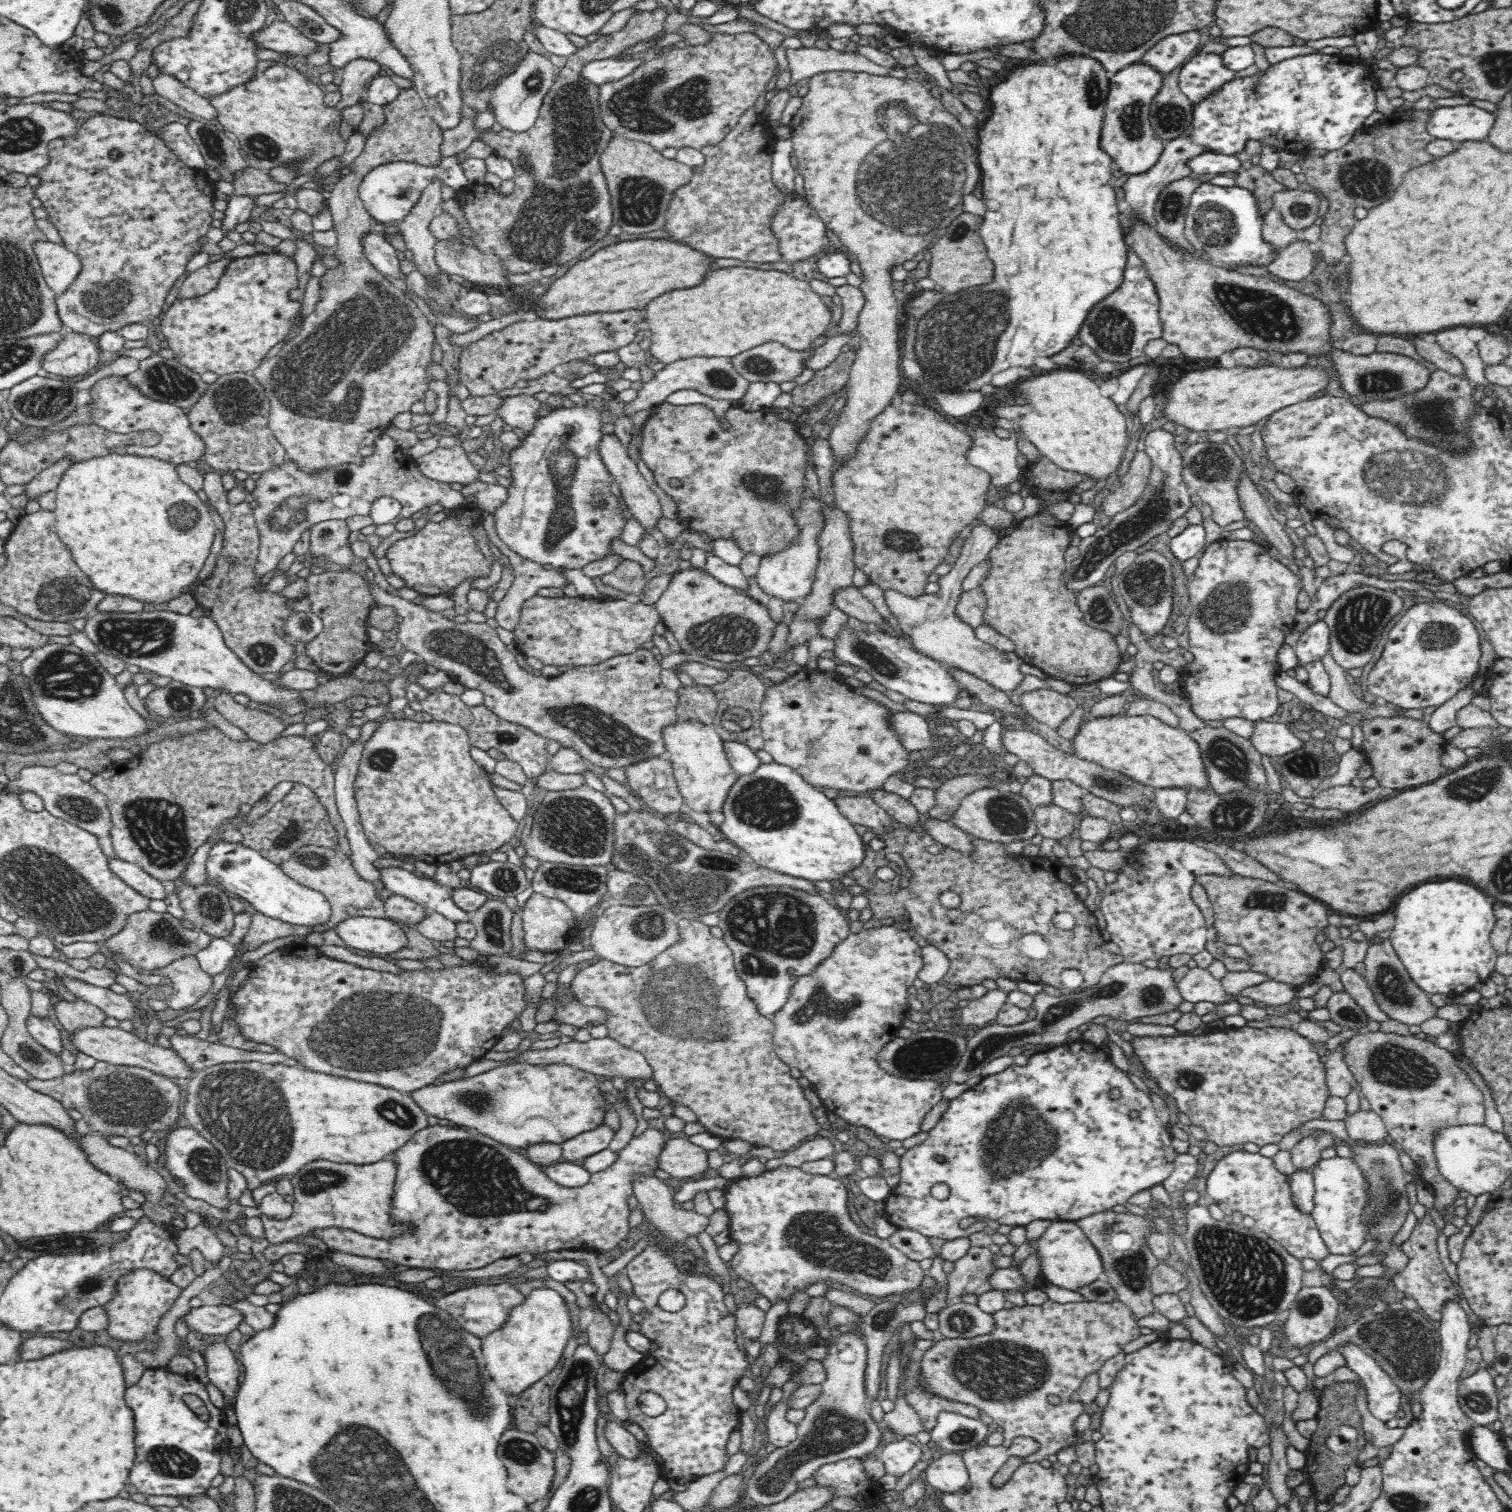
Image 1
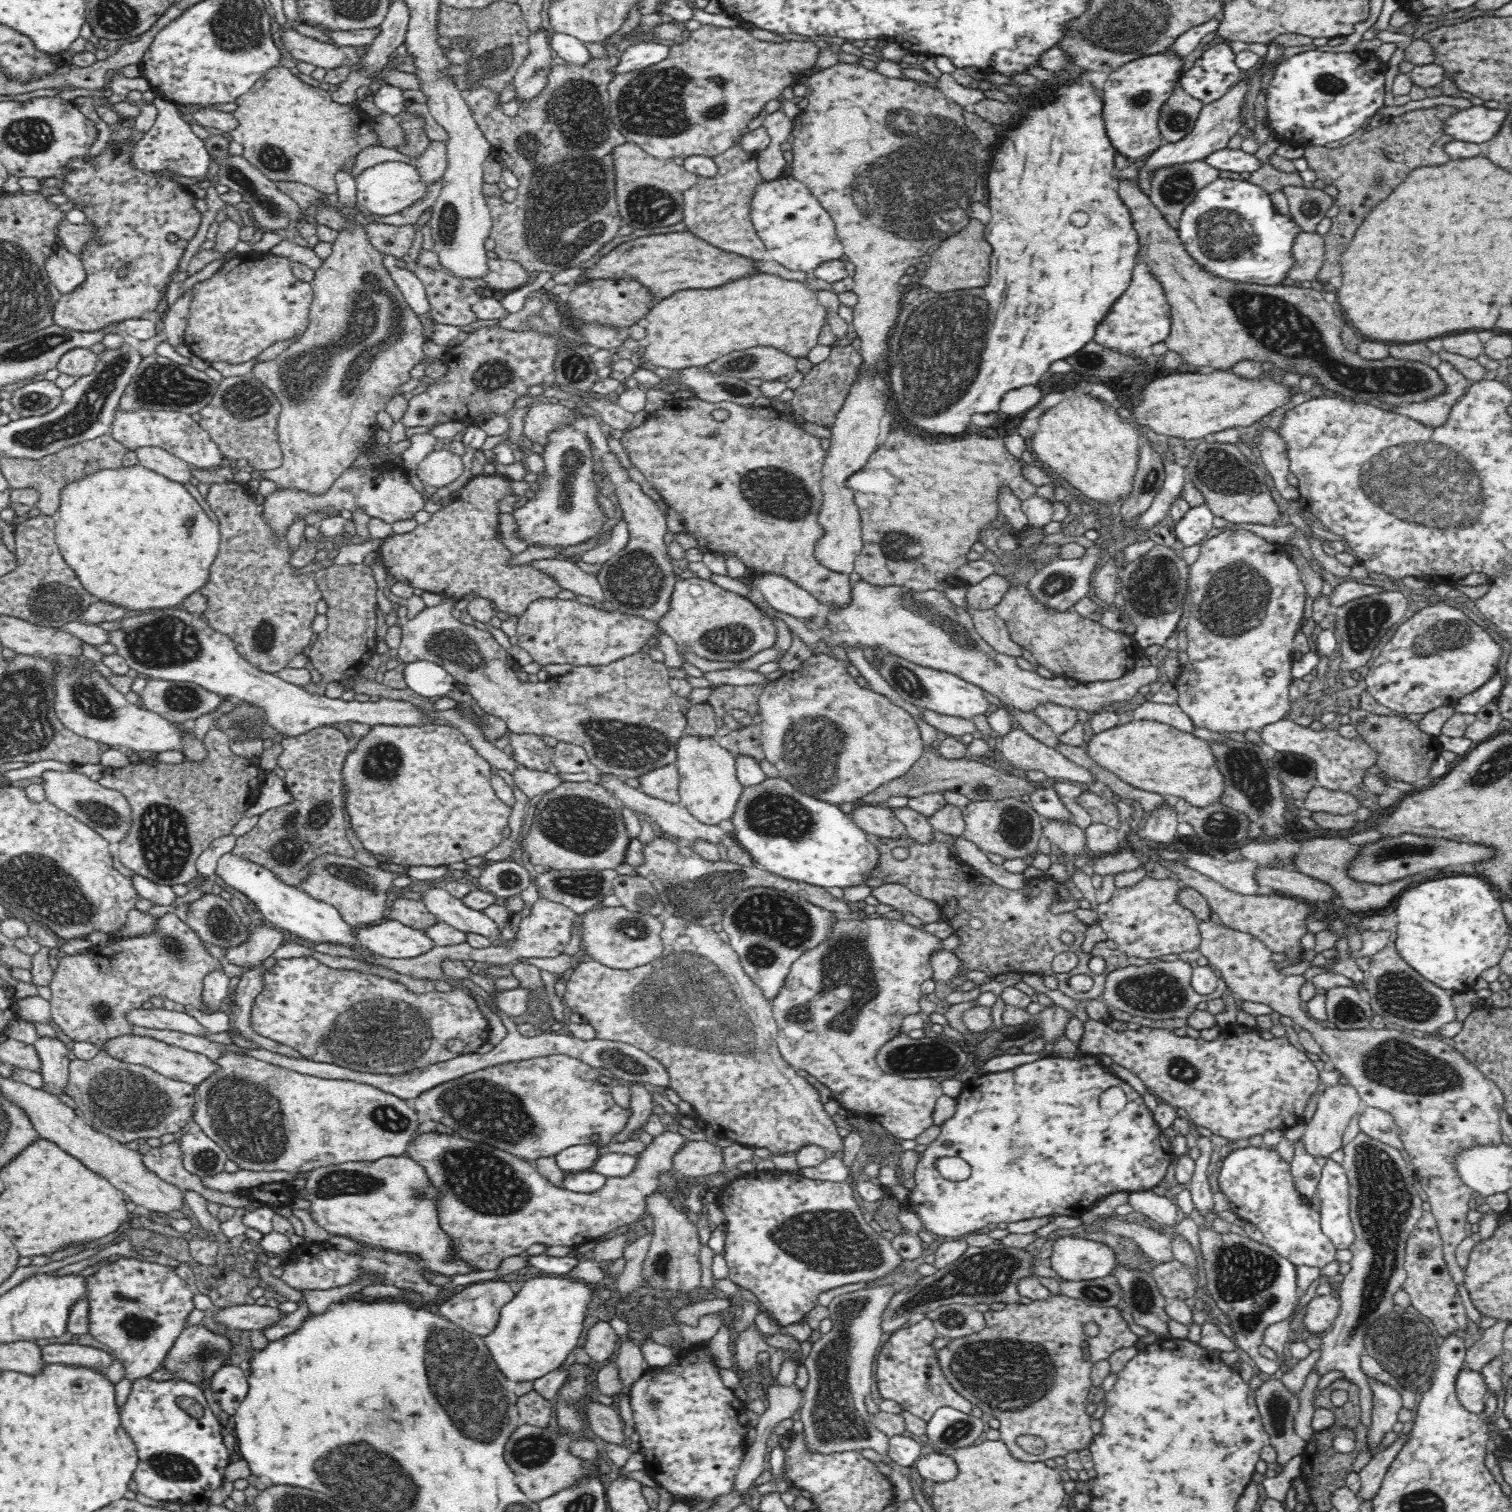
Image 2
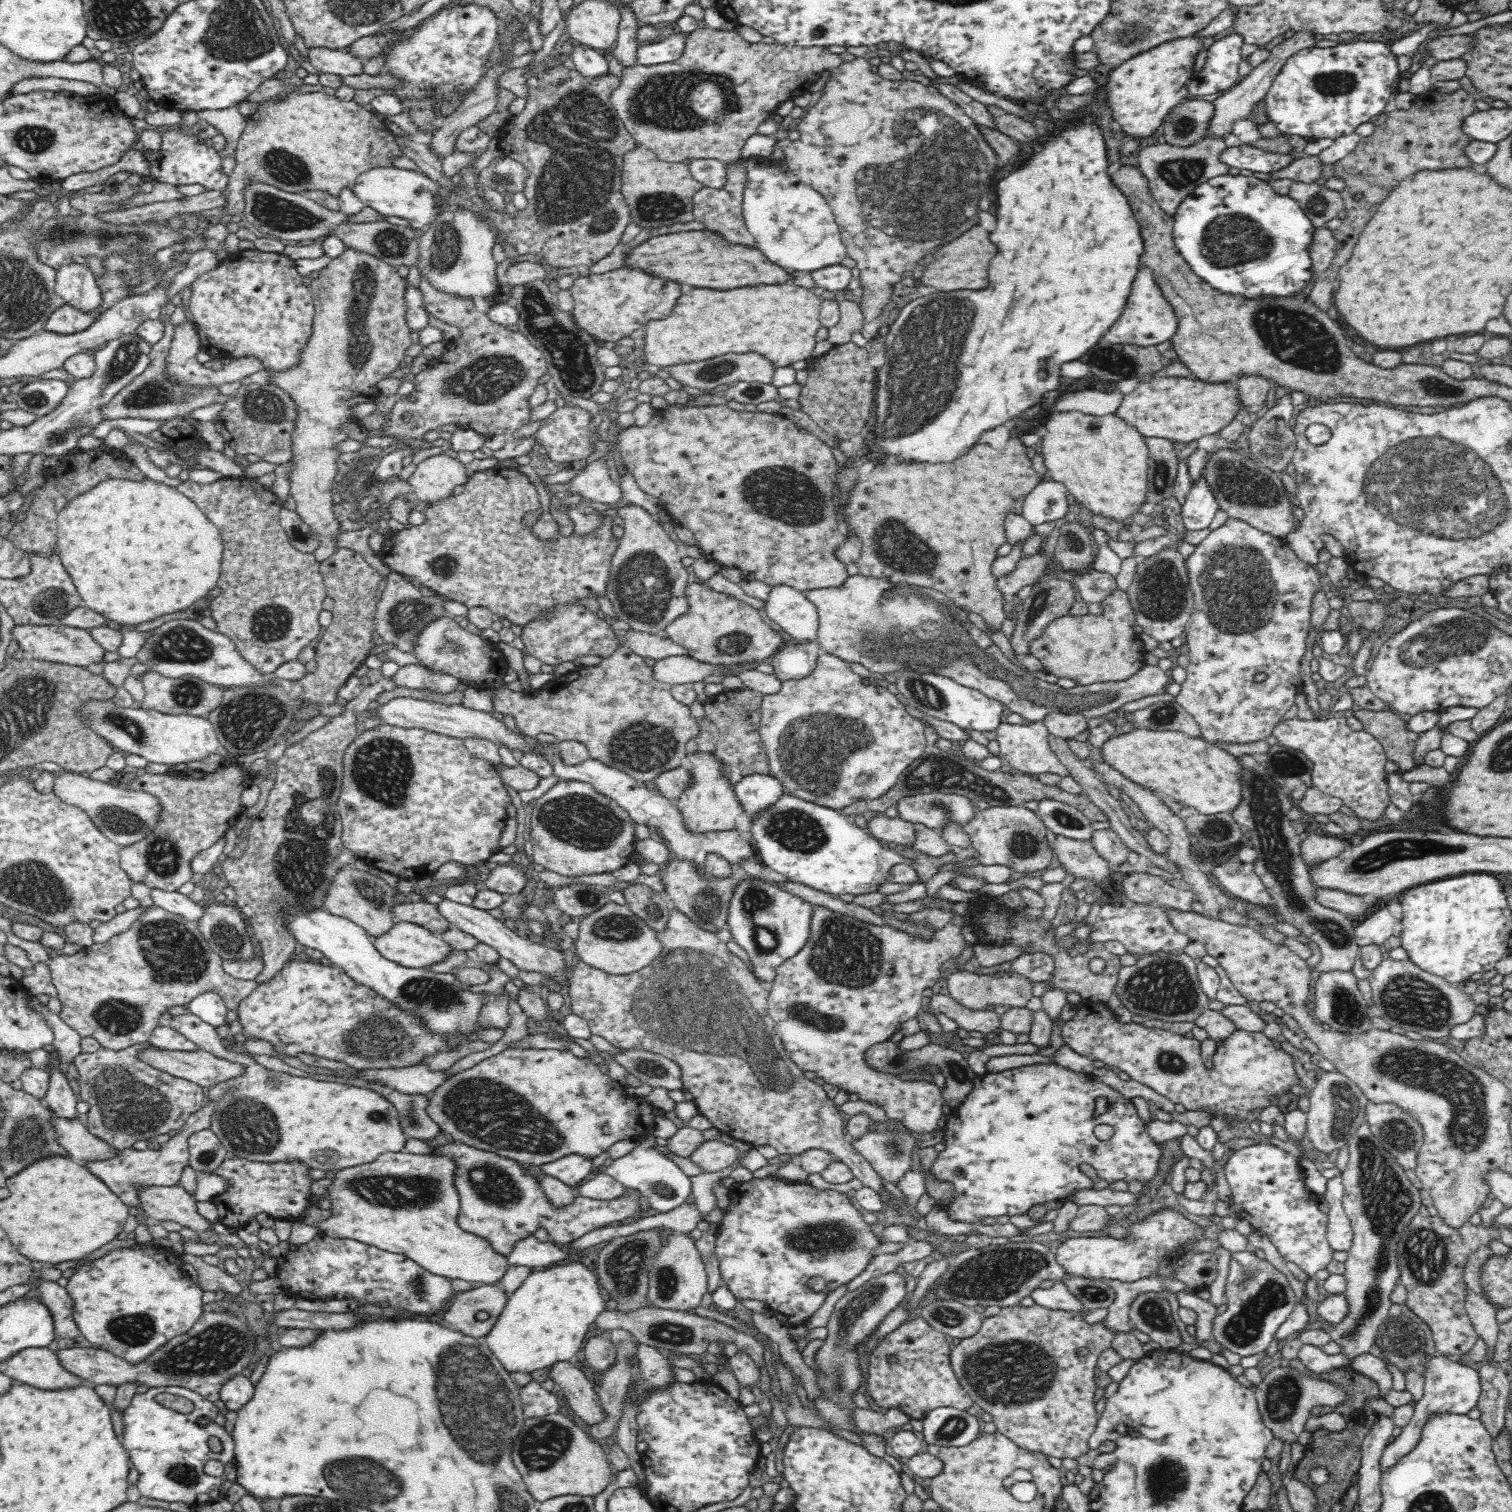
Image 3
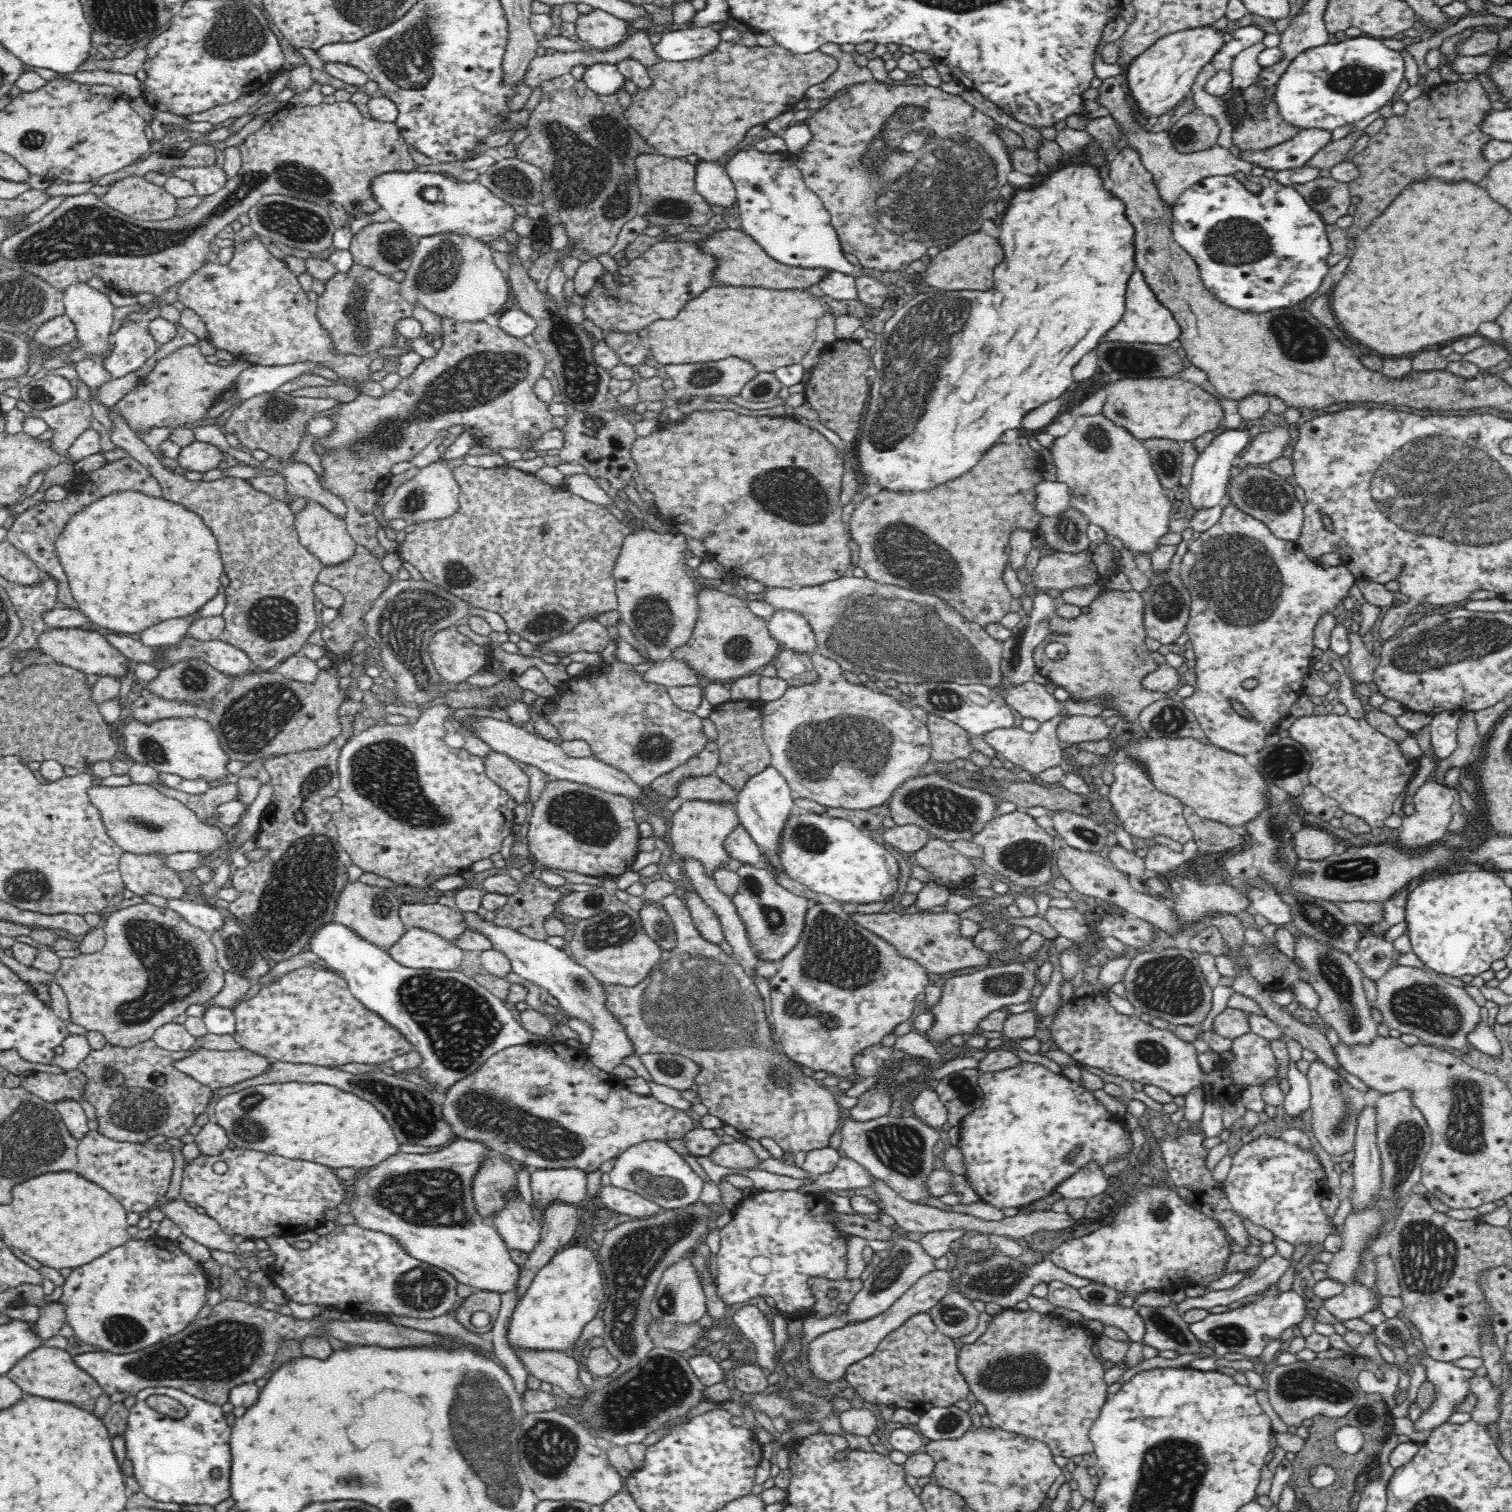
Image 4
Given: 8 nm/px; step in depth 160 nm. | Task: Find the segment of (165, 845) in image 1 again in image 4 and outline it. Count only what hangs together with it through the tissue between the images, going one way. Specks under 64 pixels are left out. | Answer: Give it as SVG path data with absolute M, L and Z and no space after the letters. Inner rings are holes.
M159 781L150 783L158 792L179 800L184 806L187 806L200 821L212 824L217 816L217 808L221 804L233 800L239 800L239 790L236 783L226 783L218 786L209 786L205 792L190 794L178 789L168 787ZM123 852L119 871L125 888L140 897L144 894L156 894L164 898L180 898L184 894L185 878L165 863L167 856L168 854L160 852Z

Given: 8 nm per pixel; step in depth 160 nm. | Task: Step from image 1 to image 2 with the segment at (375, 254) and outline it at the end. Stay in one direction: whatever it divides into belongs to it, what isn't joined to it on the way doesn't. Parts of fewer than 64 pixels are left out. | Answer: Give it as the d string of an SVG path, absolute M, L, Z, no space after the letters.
M391 254L382 255L382 265L404 295L406 303L416 314L426 314L430 311L430 304L427 300L426 290L422 282L417 278L415 272L409 269L398 267L399 259Z

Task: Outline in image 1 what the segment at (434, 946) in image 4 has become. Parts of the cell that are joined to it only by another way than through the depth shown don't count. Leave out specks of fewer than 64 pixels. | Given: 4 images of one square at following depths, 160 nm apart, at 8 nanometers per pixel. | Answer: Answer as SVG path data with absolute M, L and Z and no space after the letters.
M354 916L338 922L334 929L346 947L358 950L390 954L406 946L404 931L388 918Z

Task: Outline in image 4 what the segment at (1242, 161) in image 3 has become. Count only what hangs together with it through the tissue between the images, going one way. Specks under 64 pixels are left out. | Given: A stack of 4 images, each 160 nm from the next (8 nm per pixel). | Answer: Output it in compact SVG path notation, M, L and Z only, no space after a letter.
M1311 128L1299 133L1283 144L1264 150L1242 150L1239 160L1266 171L1284 172L1302 167L1330 143L1330 133L1324 129Z

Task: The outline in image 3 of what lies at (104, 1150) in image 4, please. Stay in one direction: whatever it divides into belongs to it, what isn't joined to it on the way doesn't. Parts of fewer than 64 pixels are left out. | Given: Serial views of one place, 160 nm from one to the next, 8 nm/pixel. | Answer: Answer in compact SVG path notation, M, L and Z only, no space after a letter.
M206 1103L206 1105L197 1110L195 1114L192 1114L184 1127L173 1137L170 1138L165 1144L162 1145L160 1150L134 1150L134 1148L126 1148L122 1150L122 1153L112 1157L108 1160L97 1160L84 1164L104 1181L108 1187L112 1189L112 1192L116 1193L116 1196L120 1197L120 1200L124 1201L124 1204L128 1206L138 1206L138 1189L140 1187L150 1186L178 1186L182 1178L182 1172L184 1168L189 1165L189 1143L188 1140L192 1134L199 1132L200 1130L208 1129L211 1126L212 1114L216 1109L214 1103Z

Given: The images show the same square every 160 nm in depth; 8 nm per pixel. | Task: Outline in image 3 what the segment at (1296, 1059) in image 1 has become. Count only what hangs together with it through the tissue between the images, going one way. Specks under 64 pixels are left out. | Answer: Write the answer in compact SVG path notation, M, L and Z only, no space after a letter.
M1080 1001L1074 1006L1076 1015L1061 1026L1061 1036L1074 1052L1093 1060L1102 1060L1107 1067L1126 1072L1132 1080L1137 1080L1175 1104L1182 1104L1187 1110L1206 1110L1211 1118L1222 1117L1226 1127L1234 1129L1239 1123L1250 1124L1259 1121L1261 1110L1277 1106L1281 1098L1293 1086L1300 1085L1300 1078L1294 1067L1294 1057L1284 1049L1272 1046L1272 1039L1264 1032L1248 1032L1235 1029L1228 1038L1217 1041L1212 1058L1211 1071L1206 1070L1200 1057L1200 1041L1186 1038L1181 1034L1161 1029L1145 1027L1136 1023L1122 1023L1113 1011L1098 1001Z

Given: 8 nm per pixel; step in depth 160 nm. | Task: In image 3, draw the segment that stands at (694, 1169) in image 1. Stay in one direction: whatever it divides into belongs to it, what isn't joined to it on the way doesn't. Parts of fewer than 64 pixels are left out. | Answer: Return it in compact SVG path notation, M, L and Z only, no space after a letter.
M710 1140L698 1146L688 1158L692 1163L697 1164L704 1173L716 1173L732 1166L737 1162L739 1155L739 1150L734 1146Z

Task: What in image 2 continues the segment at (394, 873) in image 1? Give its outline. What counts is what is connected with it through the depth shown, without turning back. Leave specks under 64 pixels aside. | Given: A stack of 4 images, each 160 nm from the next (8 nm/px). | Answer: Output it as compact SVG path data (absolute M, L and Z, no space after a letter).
M431 887L419 893L421 897L418 900L427 907L436 920L465 933L474 932L486 938L500 940L500 929L490 917L482 911L468 908L462 899L452 896L447 889Z

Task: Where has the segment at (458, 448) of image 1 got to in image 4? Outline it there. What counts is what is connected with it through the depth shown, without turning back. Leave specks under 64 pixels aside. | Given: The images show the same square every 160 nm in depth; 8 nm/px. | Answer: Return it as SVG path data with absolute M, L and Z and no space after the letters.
M441 458L417 470L417 474L402 483L395 491L392 499L385 503L382 511L382 520L378 527L384 528L394 518L403 518L408 527L414 522L428 522L450 516L458 508L460 485L453 473L454 463Z

